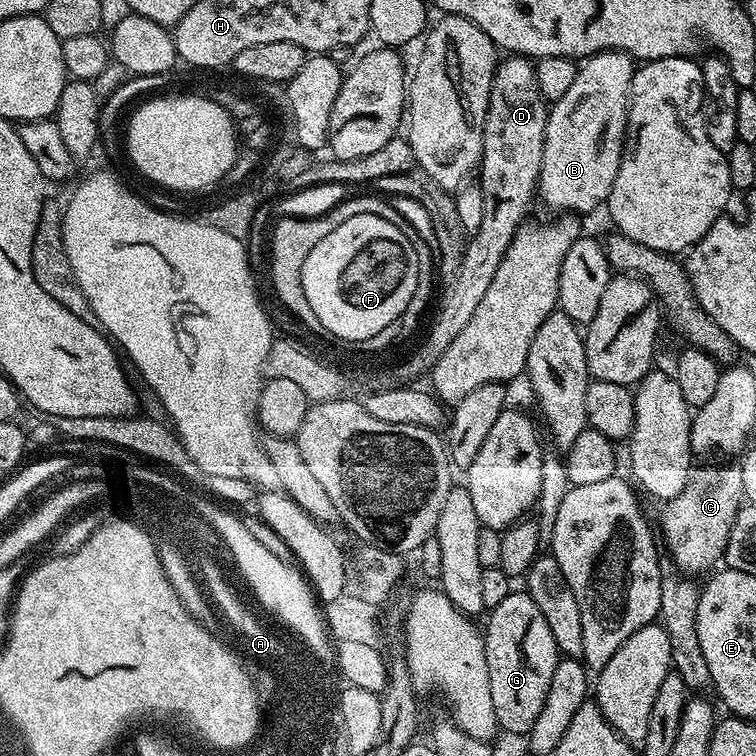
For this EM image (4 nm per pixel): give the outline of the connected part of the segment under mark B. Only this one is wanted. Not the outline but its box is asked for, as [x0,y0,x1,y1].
[537,52,635,214]

